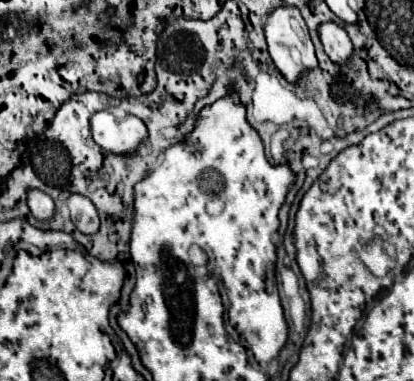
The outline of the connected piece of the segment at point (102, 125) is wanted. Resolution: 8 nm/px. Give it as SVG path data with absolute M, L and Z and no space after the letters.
M97 110L91 116L91 132L93 140L113 154L135 152L147 138L147 128L141 118L131 114L117 118L107 110Z

